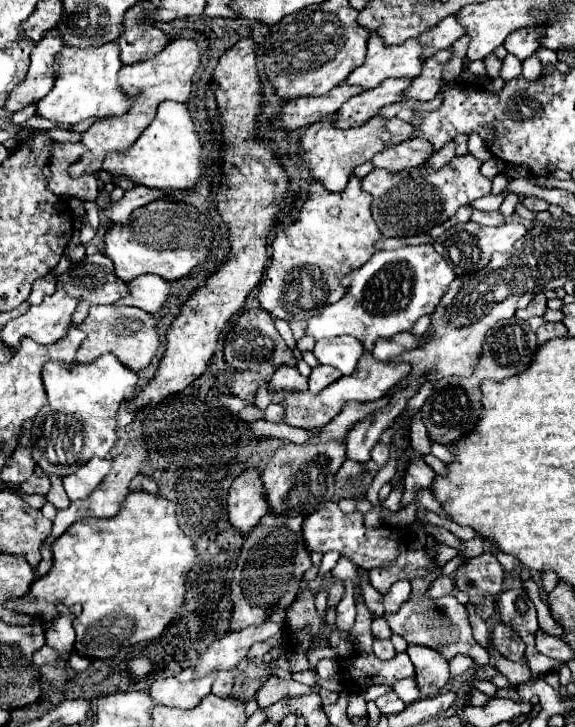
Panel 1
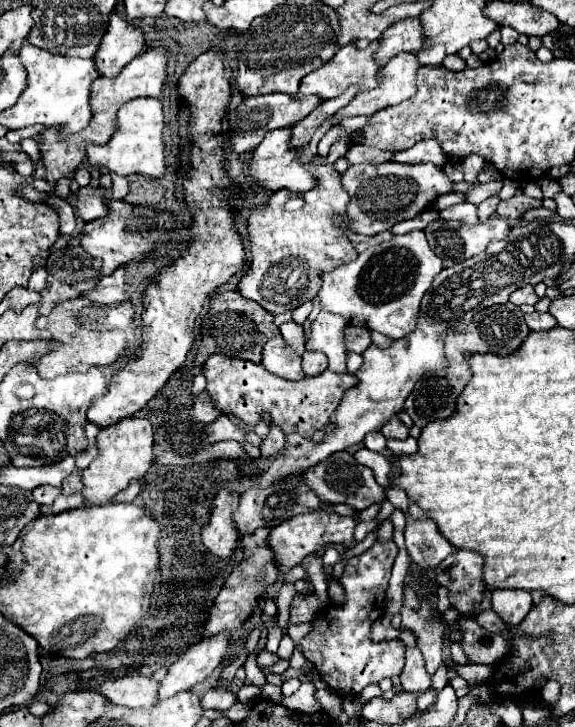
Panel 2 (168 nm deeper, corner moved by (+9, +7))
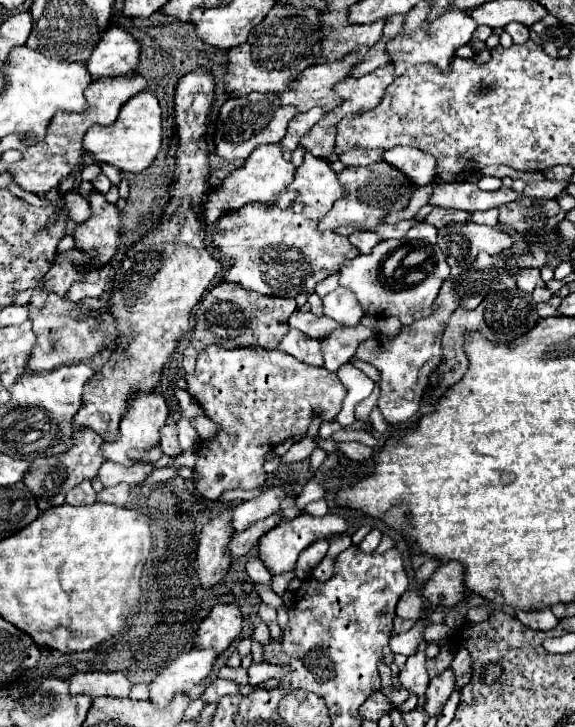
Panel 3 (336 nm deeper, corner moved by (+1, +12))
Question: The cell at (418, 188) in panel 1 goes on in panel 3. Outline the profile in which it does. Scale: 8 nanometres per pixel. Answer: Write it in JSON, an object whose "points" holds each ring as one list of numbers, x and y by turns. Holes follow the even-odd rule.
{"points":[[376,162,370,166,350,166,344,168,338,174,340,184,348,190,348,196,344,200,338,200,332,210,320,220,322,230,336,230,340,226,350,226,350,228,374,228,384,224,384,218,390,212,404,210,414,194,414,186,410,184,408,176,404,176,398,168,392,168,390,164]]}

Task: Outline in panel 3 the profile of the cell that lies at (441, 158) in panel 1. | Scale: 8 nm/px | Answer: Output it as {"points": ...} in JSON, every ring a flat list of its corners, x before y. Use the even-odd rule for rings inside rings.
{"points":[[398,146,398,148,386,150,382,160,396,166,398,170,402,170,418,186,424,186,432,178,436,178,436,158,428,156,426,152,420,152,416,148]]}

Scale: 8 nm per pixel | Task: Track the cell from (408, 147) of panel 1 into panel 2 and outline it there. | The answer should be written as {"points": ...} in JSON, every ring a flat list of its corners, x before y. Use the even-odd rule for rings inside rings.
{"points":[[350,145,344,159,350,163,350,165,356,165,356,163,384,163,392,157,394,153,392,151,380,151,380,149,372,149,372,147,366,147,366,145]]}

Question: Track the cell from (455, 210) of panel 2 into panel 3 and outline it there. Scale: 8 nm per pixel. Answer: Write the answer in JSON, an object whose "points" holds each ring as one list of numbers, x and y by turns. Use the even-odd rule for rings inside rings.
{"points":[[434,208,434,210,428,214,426,222,434,224,436,228,440,228,440,226,444,226,444,224,448,224,448,222,466,222,466,220,470,220,470,216,472,216,472,212,464,212,464,210]]}

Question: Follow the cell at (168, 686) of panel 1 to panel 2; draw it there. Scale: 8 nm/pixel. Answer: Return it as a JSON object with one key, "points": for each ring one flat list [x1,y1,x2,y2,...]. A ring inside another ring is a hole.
{"points":[[120,677,114,681,104,681,96,685,94,691,106,697,114,705,122,707,148,707,158,701,158,681,150,677]]}

